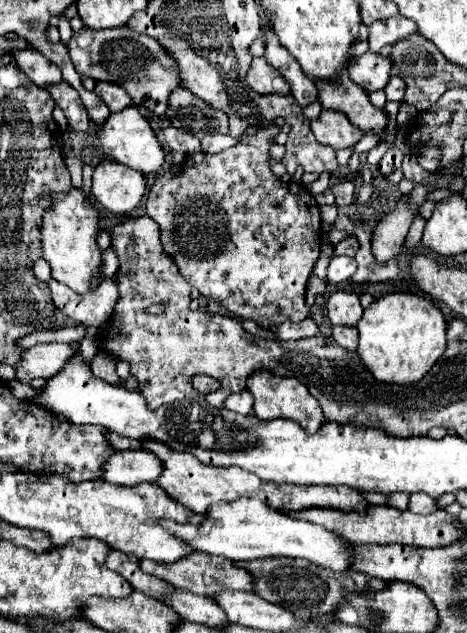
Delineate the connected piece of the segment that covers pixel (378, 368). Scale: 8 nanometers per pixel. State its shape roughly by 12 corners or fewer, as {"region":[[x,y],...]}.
{"region":[[418,294],[376,298],[358,354],[412,384],[446,350],[446,318]]}

